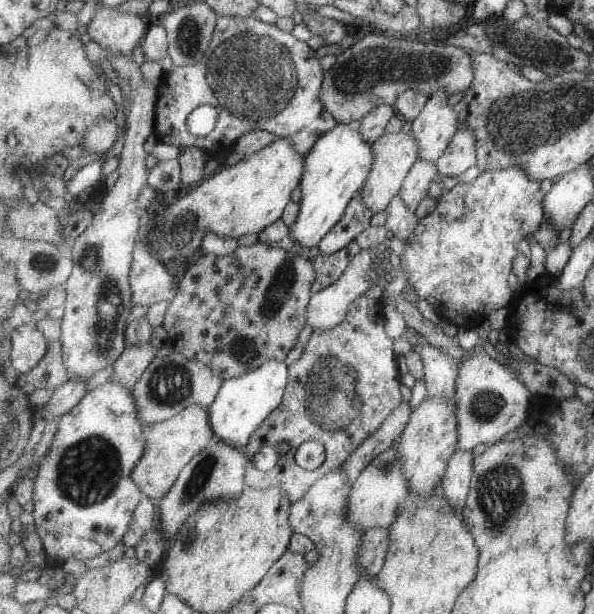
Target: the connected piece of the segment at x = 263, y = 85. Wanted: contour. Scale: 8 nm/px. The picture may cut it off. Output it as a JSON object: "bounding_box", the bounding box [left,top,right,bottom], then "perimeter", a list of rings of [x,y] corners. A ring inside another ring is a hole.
{"bounding_box":[154,16,338,157],"perimeter":[[[220,16],[206,56],[195,65],[173,66],[160,83],[154,125],[156,141],[174,145],[180,151],[195,147],[207,149],[209,153],[217,153],[217,149],[213,147],[223,147],[229,151],[241,136],[253,130],[265,130],[278,138],[293,140],[294,148],[305,157],[311,153],[318,139],[338,124],[321,99],[325,75],[322,60],[317,59],[317,53],[308,42],[282,31],[275,24],[264,23],[257,17]],[[205,104],[219,110],[218,122],[209,135],[195,137],[189,131],[188,117],[195,109]]]}

